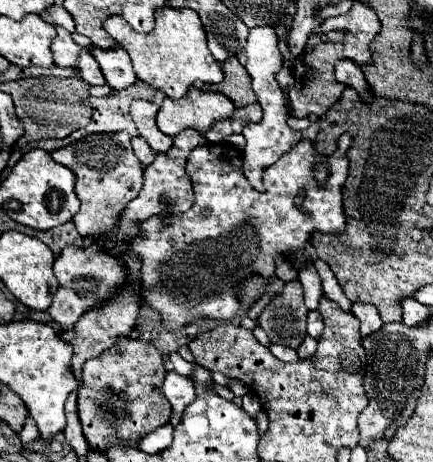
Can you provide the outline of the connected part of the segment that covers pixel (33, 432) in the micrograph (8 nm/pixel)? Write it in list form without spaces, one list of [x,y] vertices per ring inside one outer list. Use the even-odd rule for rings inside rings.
[[[27,417],[27,423],[25,423],[23,431],[19,433],[19,439],[23,441],[23,445],[27,445],[27,443],[33,443],[33,441],[35,441],[37,437],[39,437],[39,431],[37,431],[37,425],[33,423],[33,419],[31,419],[31,417]]]

